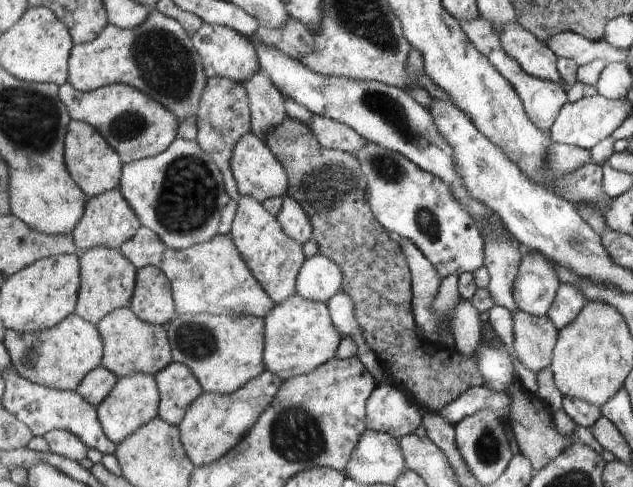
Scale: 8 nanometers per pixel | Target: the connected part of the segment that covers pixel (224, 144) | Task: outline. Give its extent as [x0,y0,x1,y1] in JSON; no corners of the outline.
[196,77,251,202]

